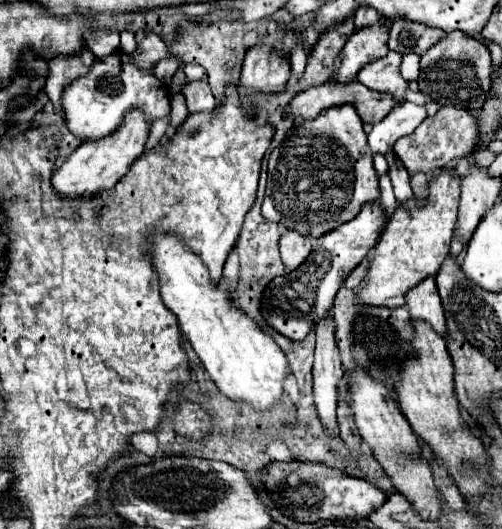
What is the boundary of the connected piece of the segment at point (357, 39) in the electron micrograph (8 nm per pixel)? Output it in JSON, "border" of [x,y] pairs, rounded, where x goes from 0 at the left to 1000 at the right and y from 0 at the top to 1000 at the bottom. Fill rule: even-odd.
{"border":[[[761,43],[749,51],[729,51],[709,59],[681,93],[681,123],[669,138],[669,153],[677,157],[705,153],[725,123],[773,100],[769,78],[773,78],[773,55]]]}

